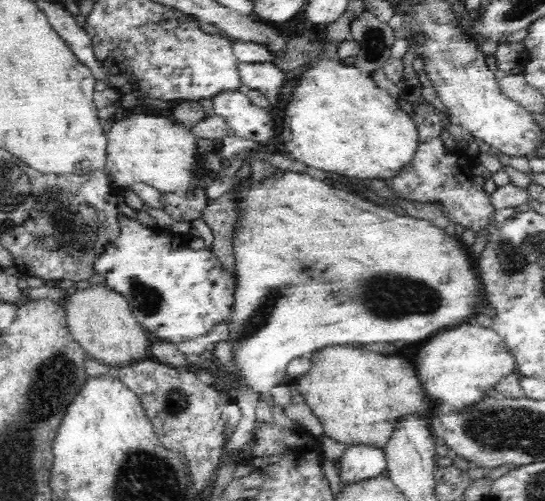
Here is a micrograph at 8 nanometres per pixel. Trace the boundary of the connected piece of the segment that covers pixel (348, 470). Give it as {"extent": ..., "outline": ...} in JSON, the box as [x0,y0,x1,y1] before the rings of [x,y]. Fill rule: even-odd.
{"extent":[337,443,387,483],"outline":[[[364,443],[347,444],[337,466],[342,483],[378,476],[387,469],[385,449]]]}

